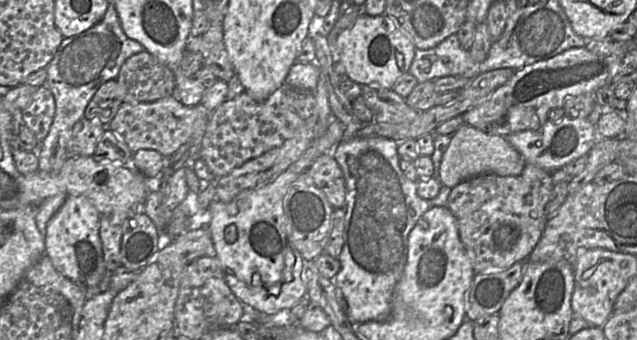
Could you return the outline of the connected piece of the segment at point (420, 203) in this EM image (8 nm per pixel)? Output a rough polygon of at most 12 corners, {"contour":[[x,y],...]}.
{"contour":[[385,137],[340,142],[351,324],[384,321],[429,200]]}

